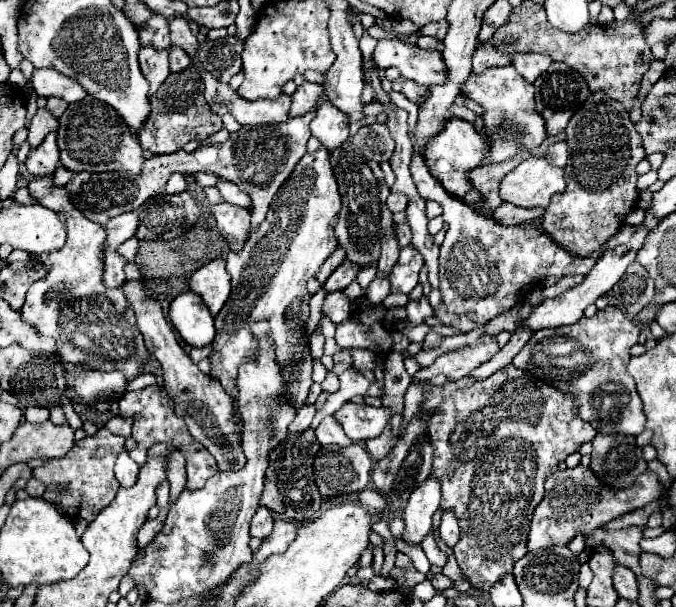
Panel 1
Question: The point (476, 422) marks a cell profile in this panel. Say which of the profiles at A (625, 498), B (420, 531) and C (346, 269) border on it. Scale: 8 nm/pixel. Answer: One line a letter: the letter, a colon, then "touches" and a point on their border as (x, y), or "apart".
A: touches (535, 507)
B: touches (440, 488)
C: apart

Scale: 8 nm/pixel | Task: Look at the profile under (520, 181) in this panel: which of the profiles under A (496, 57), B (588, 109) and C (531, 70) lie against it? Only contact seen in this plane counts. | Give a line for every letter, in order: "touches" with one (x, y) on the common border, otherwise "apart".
A: apart
B: touches (559, 192)
C: apart

